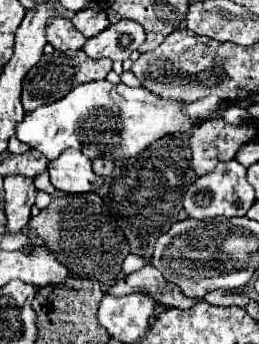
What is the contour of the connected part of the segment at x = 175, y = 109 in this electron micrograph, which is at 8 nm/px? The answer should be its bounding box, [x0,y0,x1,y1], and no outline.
[17,81,229,161]

